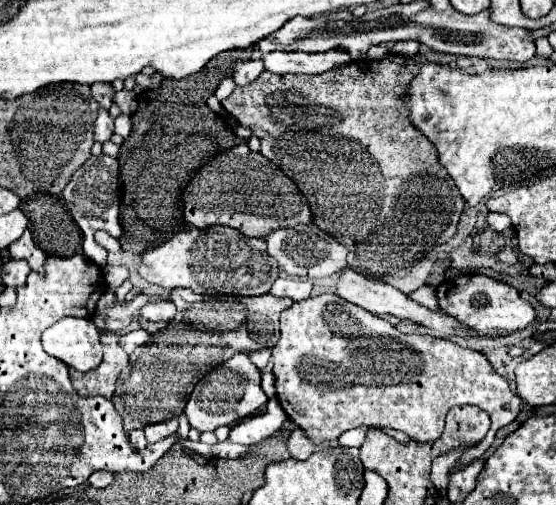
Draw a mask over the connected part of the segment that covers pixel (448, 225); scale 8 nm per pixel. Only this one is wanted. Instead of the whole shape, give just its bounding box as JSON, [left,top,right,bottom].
[222,53,464,281]

